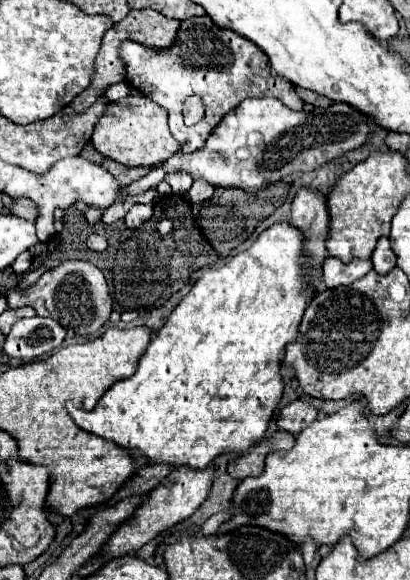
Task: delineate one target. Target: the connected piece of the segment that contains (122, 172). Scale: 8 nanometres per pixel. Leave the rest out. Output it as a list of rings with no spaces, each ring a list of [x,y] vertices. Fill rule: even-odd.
[[[104,159],[102,161],[102,167],[108,169],[108,173],[114,175],[114,179],[120,183],[120,185],[128,185],[140,177],[144,177],[150,169],[132,169],[132,167],[126,167],[126,165],[120,165],[112,159]]]

